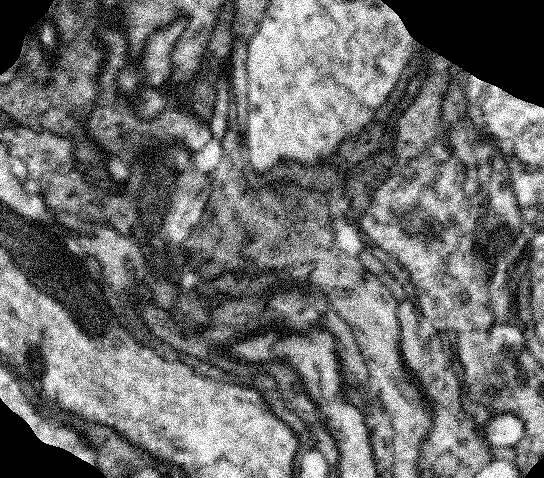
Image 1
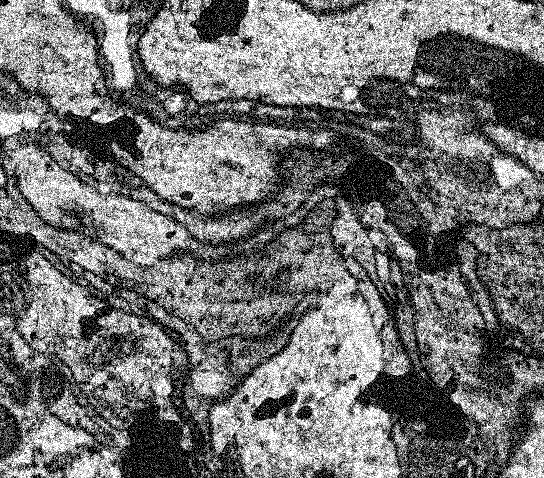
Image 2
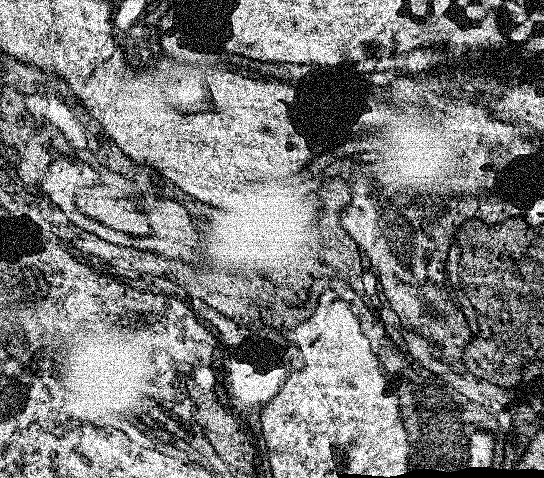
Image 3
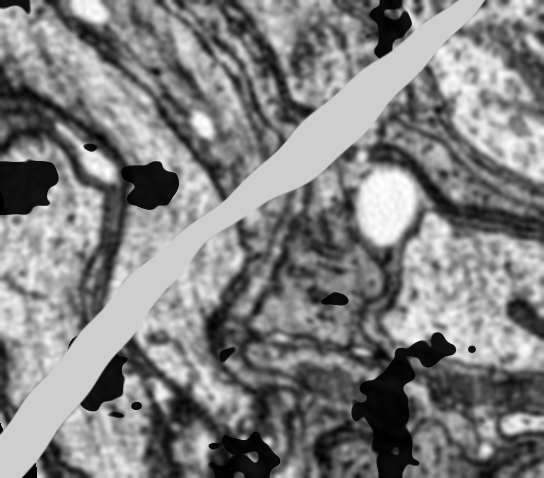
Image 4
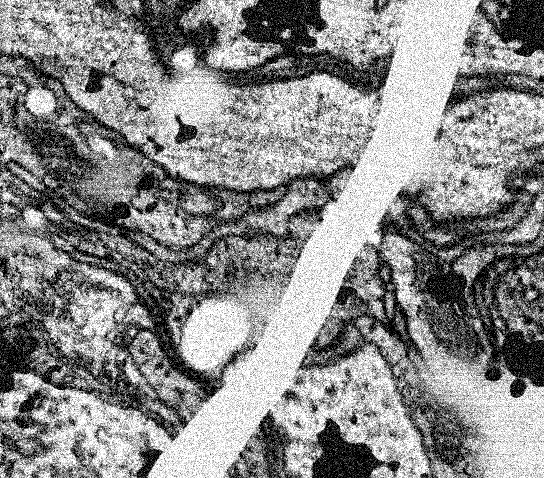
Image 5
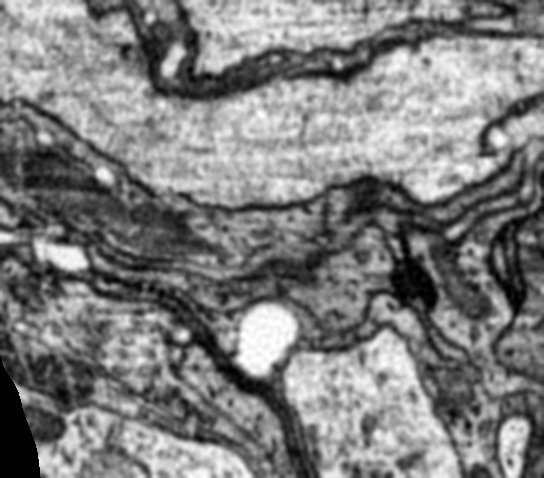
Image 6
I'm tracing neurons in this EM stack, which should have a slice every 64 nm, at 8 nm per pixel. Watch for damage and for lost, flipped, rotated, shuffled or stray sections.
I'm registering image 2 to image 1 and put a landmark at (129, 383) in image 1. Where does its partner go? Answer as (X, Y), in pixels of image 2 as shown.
(322, 67)

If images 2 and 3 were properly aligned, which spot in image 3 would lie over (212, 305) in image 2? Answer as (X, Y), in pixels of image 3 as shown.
(246, 294)

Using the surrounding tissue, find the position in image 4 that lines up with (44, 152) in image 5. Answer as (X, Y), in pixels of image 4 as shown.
(156, 28)

